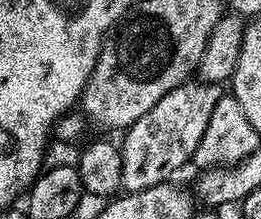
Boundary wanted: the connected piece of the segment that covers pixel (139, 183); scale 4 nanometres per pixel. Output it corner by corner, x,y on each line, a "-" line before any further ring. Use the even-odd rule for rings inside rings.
190,78
175,86
143,118
139,118
124,133
125,141
119,147
123,158
123,178
121,186
125,192
142,192
151,186
166,183
181,167
192,161
195,146
207,130
207,121
215,111
215,102
223,95
220,84
211,84
200,78

